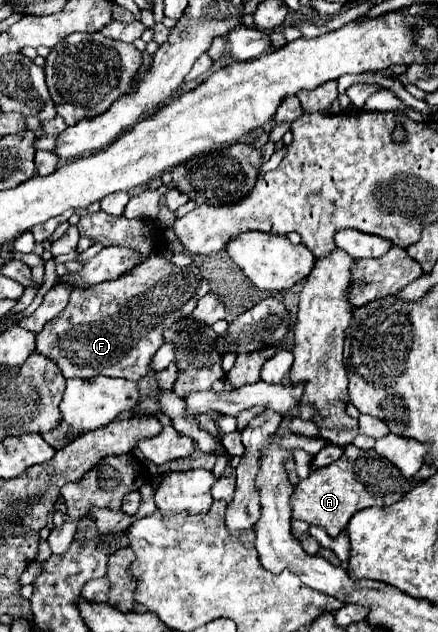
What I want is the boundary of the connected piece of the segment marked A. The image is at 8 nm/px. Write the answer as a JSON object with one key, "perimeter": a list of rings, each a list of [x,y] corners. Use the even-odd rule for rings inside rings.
{"perimeter":[[[349,444],[337,462],[311,472],[295,486],[291,496],[291,510],[295,520],[319,524],[331,538],[337,538],[339,532],[347,528],[355,512],[369,506],[395,504],[401,500],[401,496],[407,494],[407,490],[411,490],[409,478],[403,478],[389,460],[383,460],[383,456],[379,456],[375,450],[361,450]]]}

